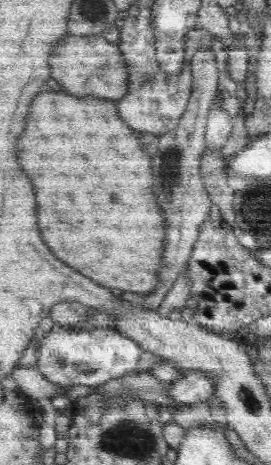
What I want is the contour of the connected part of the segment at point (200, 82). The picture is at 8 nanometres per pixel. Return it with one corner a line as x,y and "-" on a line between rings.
211,49
195,52
196,55
190,64
192,84
190,85
190,99
187,102
186,110
181,114
177,127
153,139
158,151
157,155
153,155
153,163
151,163
151,169
153,169
151,193
153,193
153,199
159,205
159,209
165,217
165,225
167,225
165,247
163,247
161,254
163,265
156,273
158,282
153,291
144,295
131,293
120,295
123,301
141,306
148,311
158,309
165,299
165,295
169,293
169,289
173,287
173,283
177,281
179,273
185,269
197,241
200,225
209,218
209,209
212,204
201,179
200,161
202,153
206,150
208,111
218,95
219,71
217,70
215,54

